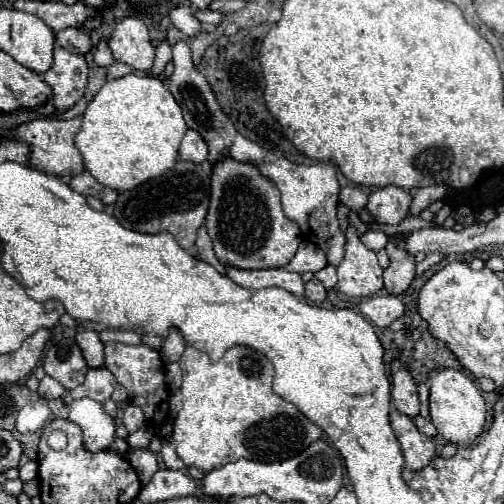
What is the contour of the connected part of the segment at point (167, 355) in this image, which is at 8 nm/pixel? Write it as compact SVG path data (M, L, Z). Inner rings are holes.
M172 328L170 334L168 334L168 338L166 338L164 344L162 344L162 350L160 350L162 360L164 360L166 364L168 364L168 362L176 362L176 360L182 356L184 348L186 348L186 342L184 342L182 334L180 334L176 328Z

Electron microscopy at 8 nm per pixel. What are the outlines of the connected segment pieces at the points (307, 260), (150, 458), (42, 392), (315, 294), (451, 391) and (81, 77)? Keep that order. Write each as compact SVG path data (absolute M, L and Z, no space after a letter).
M302 242L296 256L284 266L290 272L318 272L320 268L324 268L328 264L326 254L312 242Z
M128 448L126 454L128 454L132 468L138 472L142 486L146 486L152 480L154 472L158 470L158 460L156 460L154 452L150 452L146 448Z
M44 376L40 380L40 386L38 386L38 396L42 400L52 400L52 398L60 398L64 394L64 388L60 382L56 382L52 376Z
M310 280L306 282L306 298L314 304L320 304L326 300L326 288L320 284L320 280Z
M442 368L434 378L428 380L430 388L430 420L452 444L472 444L486 426L486 404L480 388L464 372L454 368Z
M54 48L54 64L44 74L44 82L52 88L52 102L58 112L72 108L84 94L88 84L88 64L82 54Z

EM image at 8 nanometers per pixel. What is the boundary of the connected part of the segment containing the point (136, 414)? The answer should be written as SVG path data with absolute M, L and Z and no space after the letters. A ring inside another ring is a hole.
M126 406L124 416L122 416L122 422L124 422L126 430L132 434L138 428L144 426L144 414L142 414L142 410L138 406Z

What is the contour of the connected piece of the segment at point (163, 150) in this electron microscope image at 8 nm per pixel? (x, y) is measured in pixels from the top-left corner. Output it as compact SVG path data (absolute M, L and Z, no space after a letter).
M128 74L124 78L106 80L98 90L82 114L82 128L74 142L86 170L100 184L122 192L168 172L178 160L180 140L186 130L182 108L160 78Z

